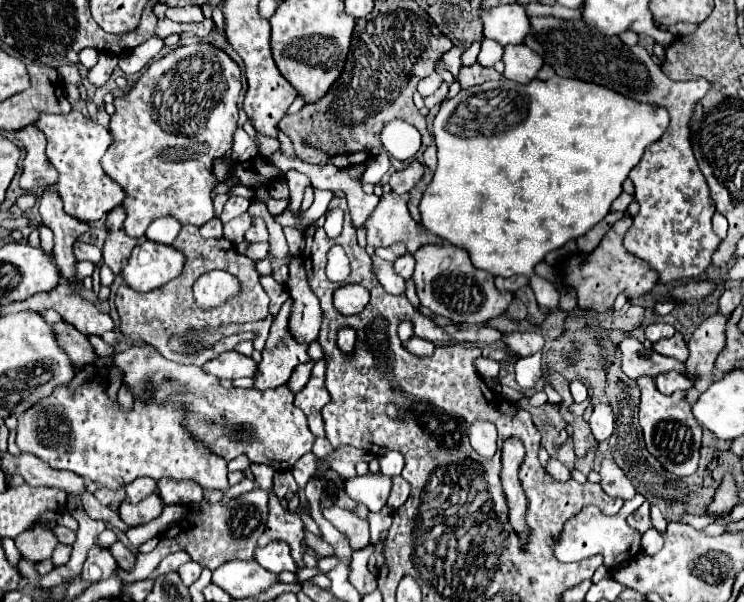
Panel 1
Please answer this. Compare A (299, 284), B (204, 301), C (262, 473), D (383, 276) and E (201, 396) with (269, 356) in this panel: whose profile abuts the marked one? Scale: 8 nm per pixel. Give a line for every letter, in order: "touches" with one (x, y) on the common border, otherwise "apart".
A: touches (289, 325)
B: apart
C: apart
D: apart
E: touches (269, 388)

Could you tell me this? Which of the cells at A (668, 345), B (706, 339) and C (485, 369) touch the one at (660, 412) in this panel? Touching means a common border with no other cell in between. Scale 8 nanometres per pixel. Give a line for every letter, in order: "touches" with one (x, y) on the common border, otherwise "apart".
A: apart
B: touches (685, 399)
C: apart

